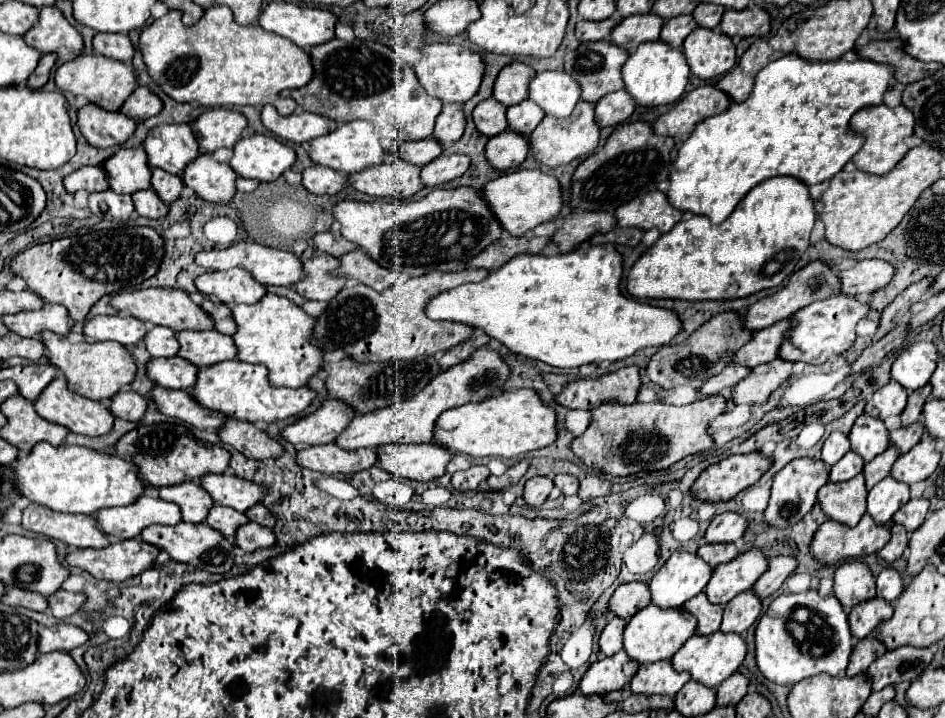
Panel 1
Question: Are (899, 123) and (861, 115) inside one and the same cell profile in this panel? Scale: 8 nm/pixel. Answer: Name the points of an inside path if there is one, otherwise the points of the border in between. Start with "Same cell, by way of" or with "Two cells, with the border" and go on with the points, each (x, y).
Same cell, by way of (891, 125)

